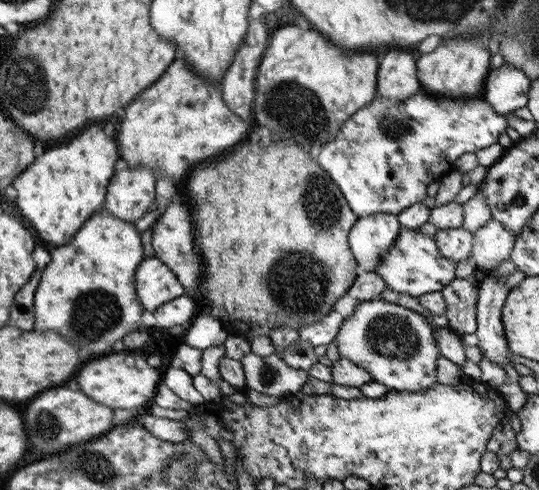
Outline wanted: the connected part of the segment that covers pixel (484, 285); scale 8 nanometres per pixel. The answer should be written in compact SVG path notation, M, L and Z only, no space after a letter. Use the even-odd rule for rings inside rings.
M487 272L483 280L476 282L477 302L475 302L475 322L477 330L475 335L479 342L476 347L480 354L489 362L497 364L499 368L514 364L507 354L505 337L503 337L503 322L501 322L501 308L507 289L505 289L505 278L500 277L496 272Z

